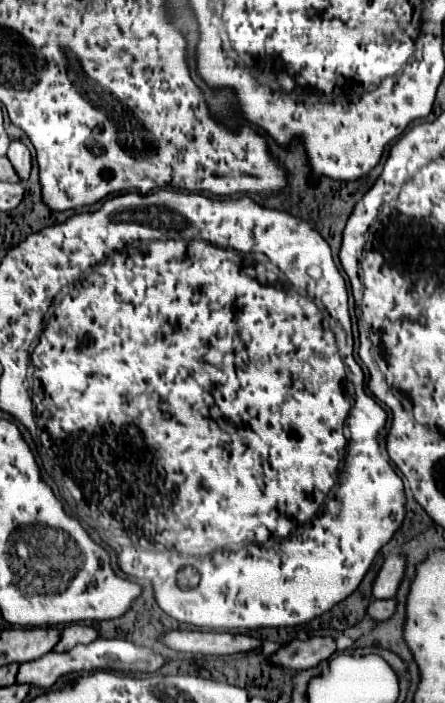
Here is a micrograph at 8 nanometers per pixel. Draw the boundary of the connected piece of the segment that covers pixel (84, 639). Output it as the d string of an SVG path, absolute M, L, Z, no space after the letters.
M72 624L66 626L60 634L60 642L52 648L52 652L68 652L72 650L76 644L90 644L92 640L96 640L98 634L94 628L90 626L80 626L80 624Z

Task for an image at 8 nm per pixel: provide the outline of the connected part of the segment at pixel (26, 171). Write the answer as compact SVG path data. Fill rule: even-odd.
M14 140L14 142L10 144L6 156L8 156L10 164L14 166L16 174L20 176L20 182L26 184L26 182L28 182L28 176L30 176L30 152L28 152L28 148L26 148L22 142Z

